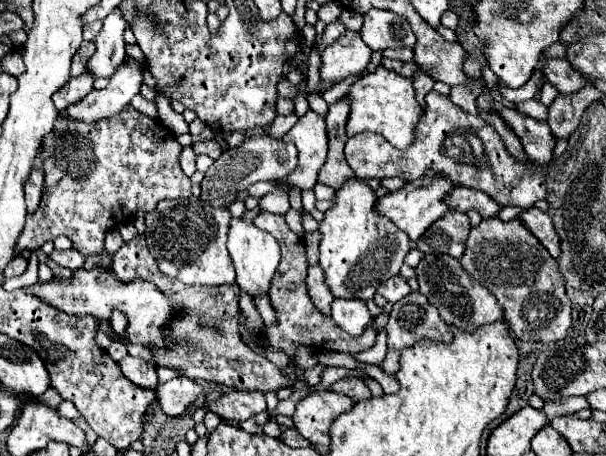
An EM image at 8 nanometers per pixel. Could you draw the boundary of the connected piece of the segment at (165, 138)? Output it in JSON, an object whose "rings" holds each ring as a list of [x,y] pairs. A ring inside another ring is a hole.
{"rings":[[[124,106],[120,116],[112,116],[106,120],[98,120],[90,126],[86,136],[86,124],[72,122],[66,116],[58,114],[56,128],[44,138],[40,148],[40,158],[44,160],[44,196],[36,208],[36,212],[26,216],[24,232],[20,232],[20,240],[16,240],[16,254],[22,250],[38,250],[44,242],[56,240],[60,234],[68,236],[74,242],[74,248],[84,256],[104,254],[104,239],[110,228],[116,228],[120,220],[128,220],[134,212],[150,212],[164,198],[188,198],[190,178],[184,176],[178,156],[182,148],[174,142],[174,136],[158,122],[152,120],[132,106]]]}

